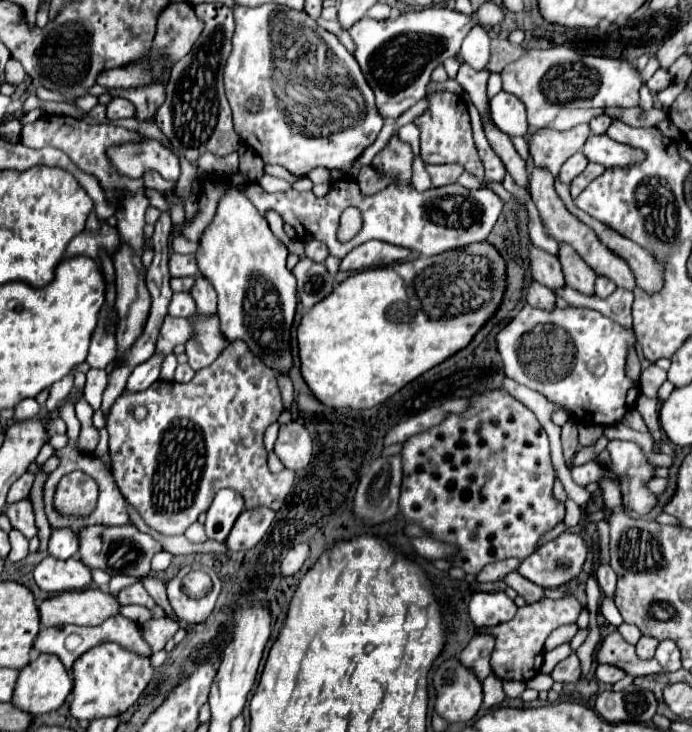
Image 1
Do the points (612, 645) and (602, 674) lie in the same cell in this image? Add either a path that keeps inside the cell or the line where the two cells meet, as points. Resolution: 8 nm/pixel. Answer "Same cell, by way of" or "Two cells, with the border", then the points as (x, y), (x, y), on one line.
Two cells, with the border (599, 664), (612, 664), (613, 666), (618, 666), (619, 668), (622, 668), (628, 675)

